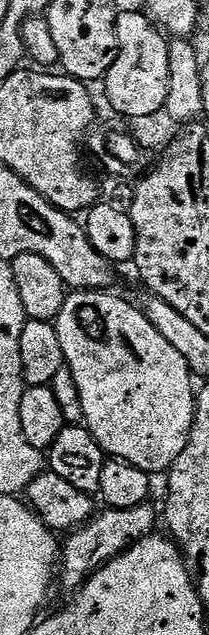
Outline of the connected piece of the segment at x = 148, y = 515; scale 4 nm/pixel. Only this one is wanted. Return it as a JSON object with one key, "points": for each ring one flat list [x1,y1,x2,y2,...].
{"points":[[147,502,134,509,101,510,85,527,79,527,77,531,71,532,65,538,68,540,63,540,62,571,64,567,65,573,76,582,76,585,83,584,93,571,119,557,123,551,127,551,140,539,145,539,148,535,153,534,157,530,156,515,158,519,158,511,155,511,152,506,151,502]]}

